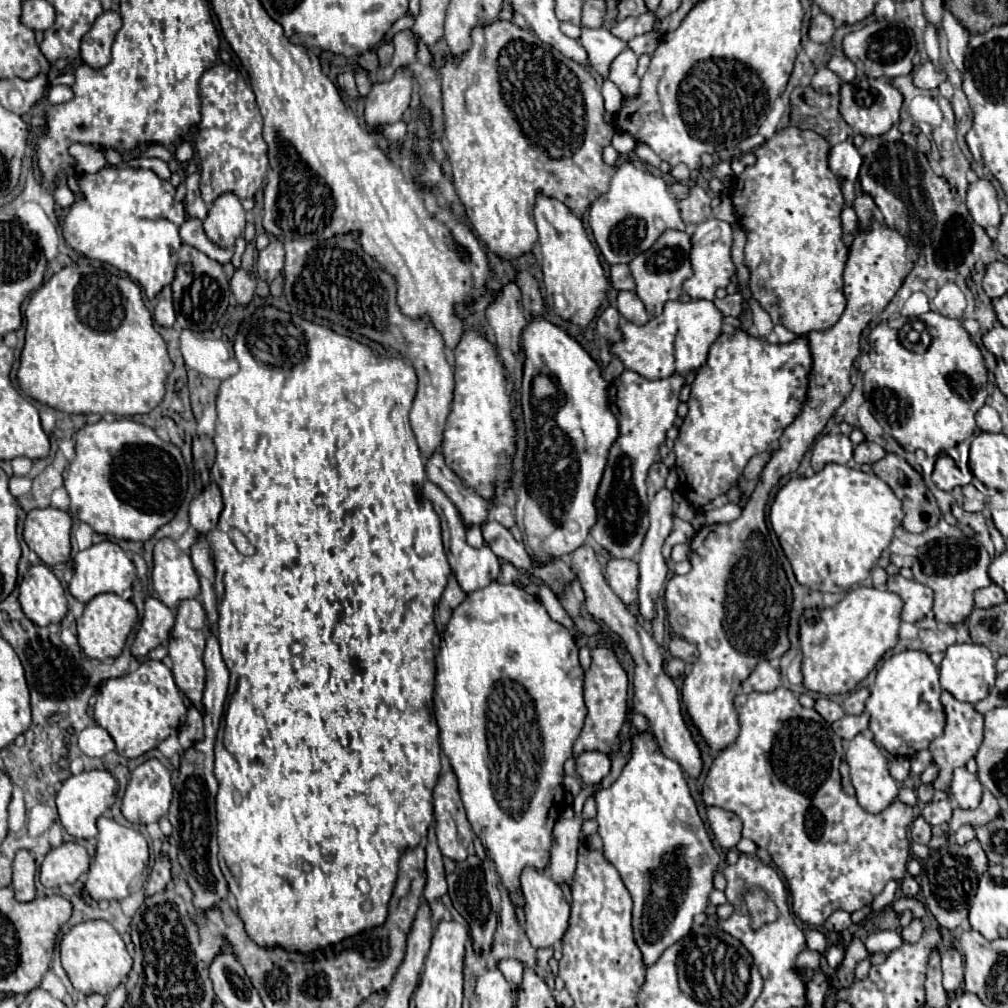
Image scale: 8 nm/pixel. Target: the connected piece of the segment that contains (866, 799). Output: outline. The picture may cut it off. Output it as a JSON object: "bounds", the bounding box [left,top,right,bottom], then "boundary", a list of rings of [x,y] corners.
{"bounds":[845,733,899,813],"boundary":[[[859,733],[857,737],[853,737],[849,741],[849,747],[847,747],[847,753],[845,753],[845,761],[851,769],[851,783],[857,791],[857,801],[859,805],[867,811],[867,813],[881,813],[885,811],[895,799],[897,799],[897,793],[899,793],[899,785],[897,781],[889,775],[889,769],[887,769],[887,759],[885,755],[881,753],[881,749],[873,743],[873,739],[865,737],[863,733]]]}

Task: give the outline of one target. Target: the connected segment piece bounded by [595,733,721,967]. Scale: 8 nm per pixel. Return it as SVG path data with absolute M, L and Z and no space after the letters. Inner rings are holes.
M637 733L633 737L631 759L619 779L595 795L603 855L619 871L625 887L633 895L633 935L645 967L651 967L667 947L691 931L693 917L707 907L709 893L713 891L713 871L721 859L697 813L681 767L657 751L657 741L651 733Z

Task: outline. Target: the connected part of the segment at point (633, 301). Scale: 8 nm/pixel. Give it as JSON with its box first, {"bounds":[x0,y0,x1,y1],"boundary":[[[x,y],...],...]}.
{"bounds":[617,291,649,325],"boundary":[[[621,291],[619,293],[617,309],[627,321],[631,321],[635,325],[645,325],[649,321],[649,317],[645,313],[645,305],[637,297],[637,293],[633,293],[633,291]]]}

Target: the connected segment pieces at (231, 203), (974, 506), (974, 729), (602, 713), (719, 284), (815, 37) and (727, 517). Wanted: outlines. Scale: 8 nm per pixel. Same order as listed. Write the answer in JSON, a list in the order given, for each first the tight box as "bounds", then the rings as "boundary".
[{"bounds":[203,193,247,247],"boundary":[[[223,193],[213,201],[207,217],[203,219],[203,229],[207,237],[219,247],[233,247],[235,239],[243,235],[247,217],[241,201],[235,193]]]},{"bounds":[962,484,984,512],"boundary":[[[972,484],[962,488],[963,509],[967,512],[980,512],[984,508],[983,494]]]},{"bounds":[929,691,983,791],"boundary":[[[949,691],[941,693],[941,703],[945,707],[945,715],[947,715],[947,725],[945,725],[945,735],[939,737],[937,741],[933,741],[933,745],[929,747],[935,763],[941,767],[939,777],[933,781],[933,787],[937,791],[947,791],[949,789],[949,781],[953,777],[953,769],[965,765],[969,759],[975,757],[981,741],[983,741],[983,715],[979,715],[971,703],[961,703],[957,701]]]},{"bounds":[573,647,629,755],"boundary":[[[597,647],[595,651],[591,651],[591,657],[593,657],[591,669],[585,673],[587,717],[585,717],[585,727],[583,727],[579,739],[575,741],[575,747],[573,747],[575,755],[581,755],[581,751],[589,751],[589,749],[597,749],[597,751],[605,751],[605,753],[619,751],[619,747],[621,747],[619,733],[621,733],[621,727],[625,721],[627,699],[629,699],[627,673],[617,663],[615,653],[607,647]]]},{"bounds":[683,219,735,299],"boundary":[[[709,219],[703,221],[701,225],[695,225],[695,231],[691,235],[691,267],[693,267],[693,277],[683,283],[683,291],[691,299],[715,299],[717,289],[725,289],[729,285],[729,279],[735,271],[735,265],[731,261],[731,225],[719,219]]]},{"bounds":[809,13,835,43],"boundary":[[[825,13],[817,15],[811,19],[811,27],[809,27],[809,39],[815,41],[815,43],[827,43],[831,41],[835,33],[835,25],[833,25],[833,19]]]},{"bounds":[705,503,741,523],"boundary":[[[729,503],[725,507],[707,511],[705,513],[705,519],[707,519],[707,523],[729,523],[729,521],[735,521],[739,515],[741,515],[741,507]]]}]

